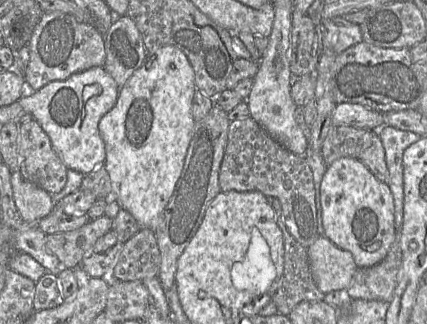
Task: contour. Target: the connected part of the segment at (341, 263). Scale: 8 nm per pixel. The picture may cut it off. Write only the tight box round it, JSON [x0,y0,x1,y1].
[307,235,359,294]

